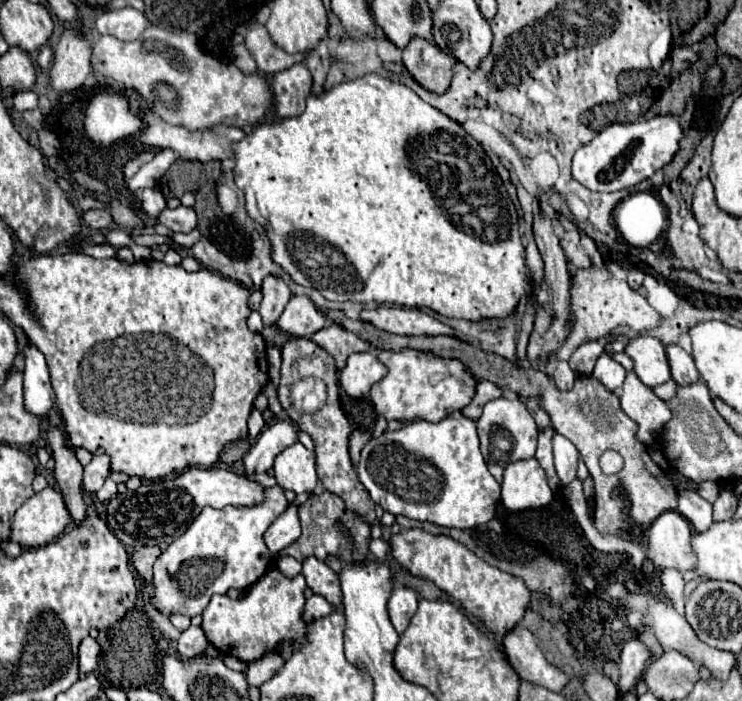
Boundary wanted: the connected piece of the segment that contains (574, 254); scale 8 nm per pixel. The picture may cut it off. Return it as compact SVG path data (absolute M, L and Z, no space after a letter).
M556 213L558 217L558 223L562 225L564 229L564 235L560 239L560 247L564 251L564 255L576 265L576 267L582 267L582 269L590 269L592 267L592 259L590 255L586 253L586 249L582 247L580 243L580 233L578 233L578 227L574 225L574 221L570 221L566 215L562 213Z

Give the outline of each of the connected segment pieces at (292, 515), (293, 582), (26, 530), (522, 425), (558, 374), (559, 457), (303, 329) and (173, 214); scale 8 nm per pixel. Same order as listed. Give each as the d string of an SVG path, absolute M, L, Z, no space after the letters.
M290 505L266 531L264 535L264 543L270 549L272 555L276 555L278 551L282 551L284 547L288 547L292 541L296 541L300 537L300 521L298 521L298 513L296 507Z
M270 569L238 599L214 595L202 613L206 639L224 655L238 657L246 663L260 659L264 653L276 651L282 639L292 639L294 645L298 645L306 633L306 623L302 621L304 589L306 583L302 575L286 579L278 569Z
M46 487L16 511L10 539L22 547L40 547L56 539L70 523L72 519L62 491L58 487Z
M504 395L500 399L486 403L484 413L480 415L480 419L476 419L476 427L478 427L480 451L486 459L488 471L494 475L498 483L502 483L502 471L506 469L506 465L516 463L518 459L532 459L536 453L538 427L526 405L516 395Z
M558 361L558 367L556 367L552 379L560 391L570 391L570 387L574 387L576 373L570 369L568 361Z
M554 433L552 443L554 443L554 463L556 463L558 477L560 477L562 485L568 485L570 481L576 479L576 469L578 469L580 453L572 445L572 441L568 441L560 433Z
M292 295L284 313L278 319L278 327L288 335L310 337L326 325L328 317L316 307L316 303L306 295Z
M180 205L178 209L164 209L158 215L158 221L162 225L166 225L172 231L182 231L182 233L190 233L192 229L196 229L196 213L192 207L184 207Z

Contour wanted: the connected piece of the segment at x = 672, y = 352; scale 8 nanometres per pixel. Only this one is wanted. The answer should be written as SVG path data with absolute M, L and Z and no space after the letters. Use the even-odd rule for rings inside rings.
M668 345L666 347L666 355L668 355L670 369L672 369L672 379L680 387L688 387L690 383L696 383L700 379L698 369L694 367L692 355L686 353L680 345Z

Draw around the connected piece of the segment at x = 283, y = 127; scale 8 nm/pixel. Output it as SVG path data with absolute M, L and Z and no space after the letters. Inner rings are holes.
M364 75L364 77L360 77L360 79L356 79L356 81L348 81L348 83L340 83L340 85L336 85L336 87L334 87L334 89L330 89L330 91L326 91L326 93L320 93L320 95L310 95L310 97L308 97L308 99L306 99L306 111L304 111L304 113L302 113L302 115L298 115L298 117L290 117L290 119L282 119L282 121L274 121L274 123L260 123L260 125L256 125L256 129L254 129L254 131L252 131L252 133L248 133L248 135L246 135L246 137L244 137L244 139L242 139L242 141L238 141L238 143L234 143L234 145L232 145L232 149L234 149L234 153L236 153L236 157L234 157L234 159L236 159L236 169L234 169L234 175L236 175L236 185L238 185L238 187L240 187L240 189L242 189L242 191L244 191L244 197L246 197L246 209L248 209L248 215L250 215L250 217L252 217L252 219L256 219L256 221L258 221L258 223L260 223L260 225L262 225L262 227L264 227L264 229L266 229L266 235L268 235L268 237L270 237L270 241L272 241L272 257L274 257L274 261L276 261L276 263L278 263L278 265L280 265L280 267L282 267L282 269L284 269L284 271L286 271L286 273L288 273L288 275L290 275L290 277L292 277L292 279L294 279L294 281L296 281L296 283L300 283L300 285L306 285L306 287L314 287L314 289L318 289L318 291L320 291L320 293L322 293L322 295L324 295L324 297L326 297L326 299L330 299L330 301L360 301L360 303L372 303L372 301L378 301L378 303L388 303L388 305L400 305L400 307L418 307L418 309L432 309L432 311L436 311L436 313L440 313L440 315L444 315L444 317L454 317L454 319L466 319L466 321L482 321L482 319L504 319L504 317L508 317L508 315L512 315L512 313L514 313L514 311L516 311L516 309L518 309L518 303L520 303L520 301L522 301L522 297L528 297L528 299L534 299L534 297L536 297L536 291L534 291L534 285L532 285L532 277L530 277L530 269L528 269L528 267L526 267L526 251L524 251L524 245L522 245L522 237L520 237L520 231L518 231L518 213L516 213L516 209L514 209L514 203L512 203L512 199L510 199L510 197L508 197L508 193L506 193L506 189L504 189L504 185L502 185L502 179L500 179L500 177L498 177L498 173L496 173L496 169L494 169L494 165L492 165L492 161L490 161L490 159L488 159L488 155L486 155L486 153L484 153L484 151L482 151L482 147L480 147L480 143L478 143L478 141L476 141L476 139L474 139L474 137L470 137L470 135L468 135L468 133L466 133L466 131L464 131L464 129L462 129L462 127L460 127L460 125L458 125L458 123L456 123L456 121L452 121L452 119L450 119L450 117L446 117L446 115L444 115L444 113L440 113L440 111L438 111L438 109L434 109L434 107L432 107L432 105L428 105L428 103L424 103L424 101L422 101L422 99L420 99L420 97L418 97L418 95L416 95L416 93L414 93L414 91L412 91L412 89L408 89L408 87L404 87L404 85L400 85L400 83L394 83L394 81L388 81L388 79L382 79L382 77L378 77L378 75ZM438 155L466 155L466 159L464 159L464 161L462 161L462 165L458 165L458 163L456 163L456 165L448 165L448 169L450 169L450 171L452 171L452 181L450 181L450 185L448 185L448 187L446 187L446 189L448 189L448 193L446 193L446 195L444 195L444 199L442 199L442 197L440 197L440 195L438 195L438 193L440 193L440 189L438 189L438 187L440 187L440 179L438 179L438 177L436 177L436 175L434 175L434 171L436 171L436 167L440 167L440 165L436 165L436 163L438 163ZM412 157L424 157L424 159L434 159L434 165L432 165L432 169L426 169L426 171L428 171L428 173L430 173L430 177L426 177L426 179L424 179L424 177L422 177L422 173L420 173L420 171L422 171L422 161L412 161ZM412 163L420 163L420 167L418 167L418 169L420 169L420 171L414 171L414 169L416 169L416 167L414 167L414 165L412 165Z

